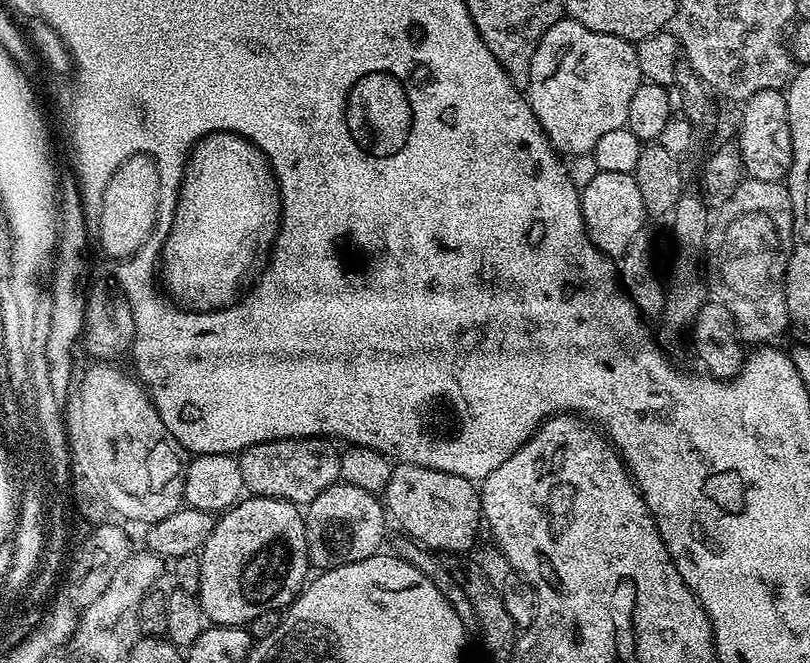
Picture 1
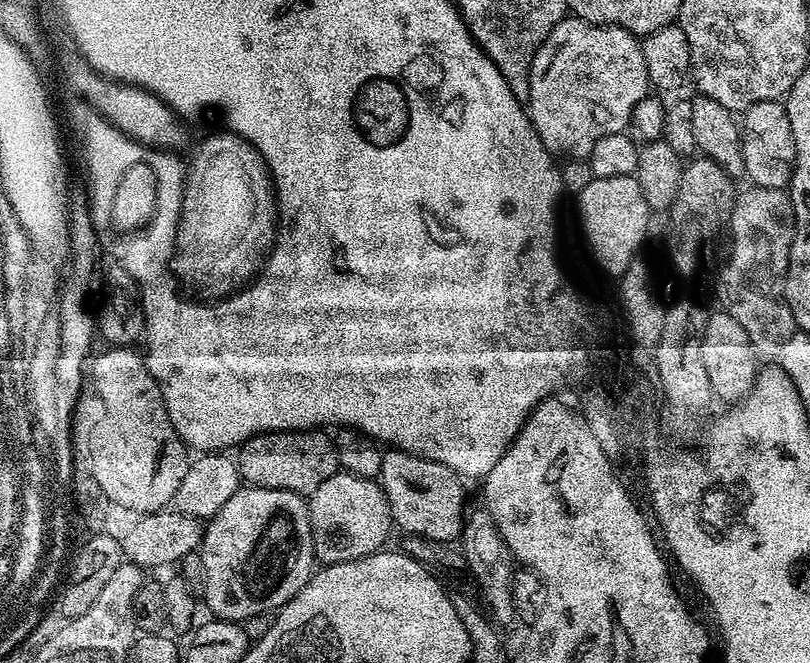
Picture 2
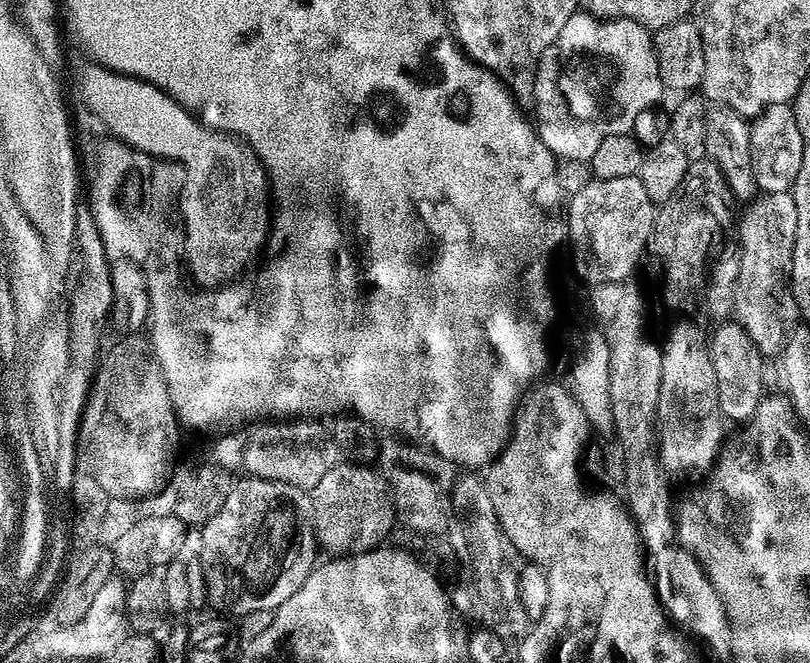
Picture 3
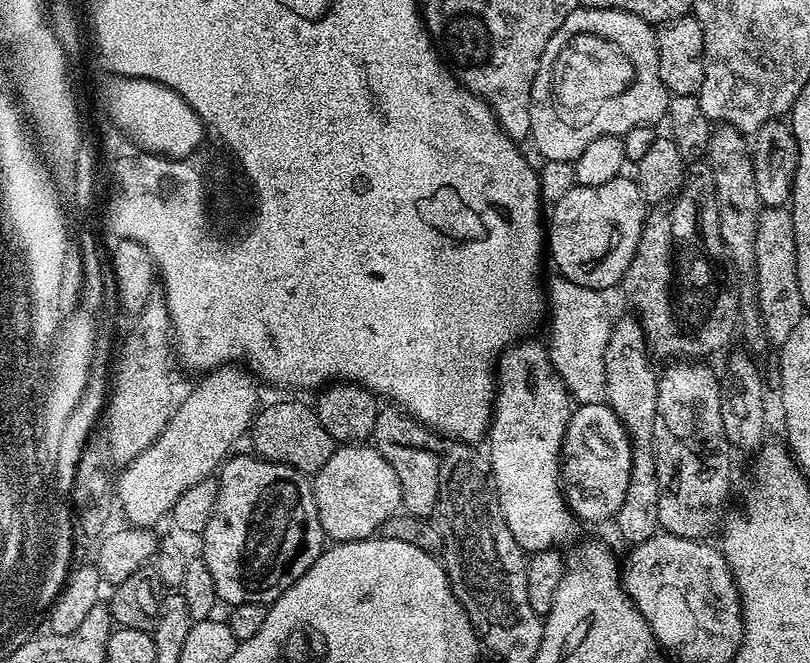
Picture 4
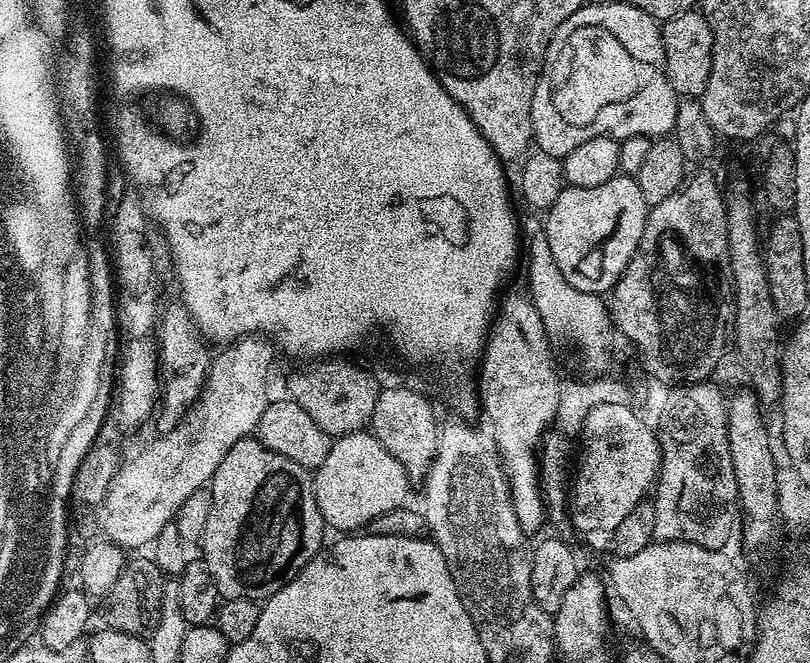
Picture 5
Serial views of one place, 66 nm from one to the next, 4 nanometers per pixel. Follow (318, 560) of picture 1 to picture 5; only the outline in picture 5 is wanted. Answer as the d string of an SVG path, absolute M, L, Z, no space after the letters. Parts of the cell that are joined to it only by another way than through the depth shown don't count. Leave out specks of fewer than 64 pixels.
M365 430L333 439L326 462L315 469L312 493L329 529L337 528L340 534L356 534L370 518L378 518L378 514L386 514L386 510L405 507L409 503L408 487L410 481L402 462L398 462L371 431Z

